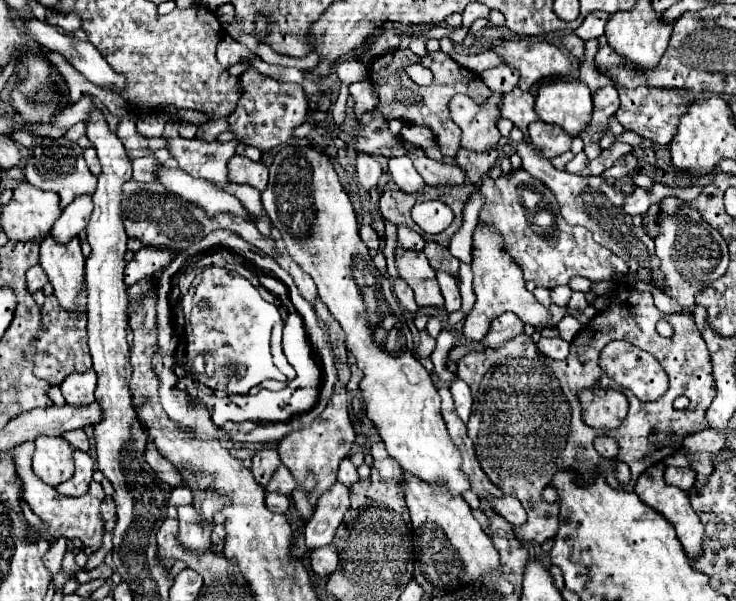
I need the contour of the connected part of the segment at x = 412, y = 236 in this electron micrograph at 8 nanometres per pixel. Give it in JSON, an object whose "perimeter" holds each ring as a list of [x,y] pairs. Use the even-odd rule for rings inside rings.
{"perimeter":[[[407,225],[397,227],[397,241],[405,249],[417,249],[419,251],[425,247],[425,239],[417,231],[411,231]]]}

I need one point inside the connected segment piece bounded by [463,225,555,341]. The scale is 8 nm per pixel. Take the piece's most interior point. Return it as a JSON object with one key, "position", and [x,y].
{"position":[498,283]}

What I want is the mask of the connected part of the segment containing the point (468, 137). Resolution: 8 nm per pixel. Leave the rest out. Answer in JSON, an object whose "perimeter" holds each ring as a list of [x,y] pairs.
{"perimeter":[[[491,93],[491,97],[483,103],[477,105],[472,99],[462,94],[455,95],[449,103],[449,111],[451,111],[451,119],[461,127],[463,137],[461,137],[461,145],[465,149],[473,149],[473,151],[485,151],[487,147],[493,147],[499,143],[501,133],[497,129],[497,119],[501,117],[499,113],[499,105],[501,105],[503,95],[501,93]]]}

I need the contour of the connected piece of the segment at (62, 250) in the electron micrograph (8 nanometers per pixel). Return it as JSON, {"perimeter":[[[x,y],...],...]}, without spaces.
{"perimeter":[[[45,237],[41,243],[41,267],[53,285],[59,305],[67,311],[77,309],[77,297],[85,285],[85,257],[79,239],[75,237],[67,245],[59,245],[53,237]]]}

